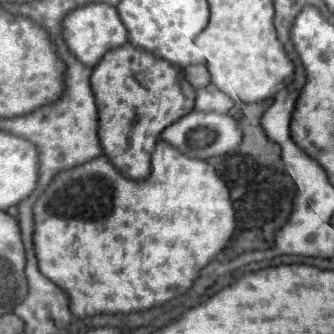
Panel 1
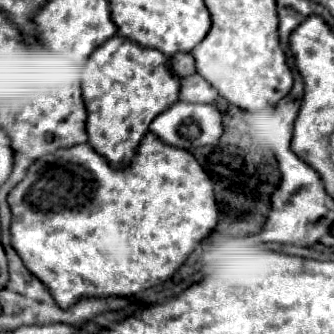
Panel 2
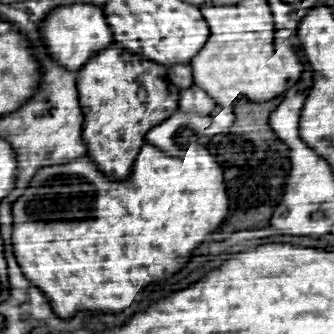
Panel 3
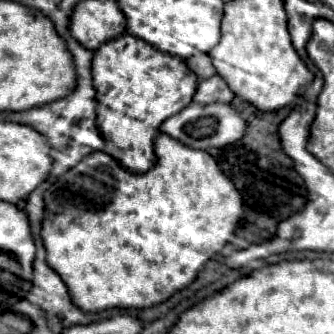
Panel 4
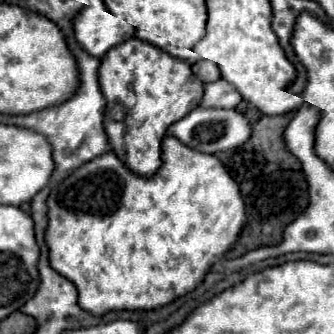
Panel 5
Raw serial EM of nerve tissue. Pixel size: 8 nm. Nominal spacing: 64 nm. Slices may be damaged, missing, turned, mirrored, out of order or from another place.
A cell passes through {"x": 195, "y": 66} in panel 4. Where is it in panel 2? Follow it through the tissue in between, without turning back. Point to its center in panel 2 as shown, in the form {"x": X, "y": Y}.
{"x": 184, "y": 64}

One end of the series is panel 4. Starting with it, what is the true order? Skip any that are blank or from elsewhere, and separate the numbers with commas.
4, 5, 1, 3, 2

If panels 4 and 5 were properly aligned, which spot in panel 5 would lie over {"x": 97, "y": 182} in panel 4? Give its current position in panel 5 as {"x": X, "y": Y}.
{"x": 108, "y": 186}

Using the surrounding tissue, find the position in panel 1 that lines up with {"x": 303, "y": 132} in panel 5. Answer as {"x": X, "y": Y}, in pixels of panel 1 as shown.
{"x": 285, "y": 119}

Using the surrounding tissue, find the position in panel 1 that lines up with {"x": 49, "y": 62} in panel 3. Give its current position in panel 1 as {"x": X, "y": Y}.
{"x": 61, "y": 61}

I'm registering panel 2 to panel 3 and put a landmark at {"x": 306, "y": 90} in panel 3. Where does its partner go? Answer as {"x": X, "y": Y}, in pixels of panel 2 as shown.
{"x": 301, "y": 100}

